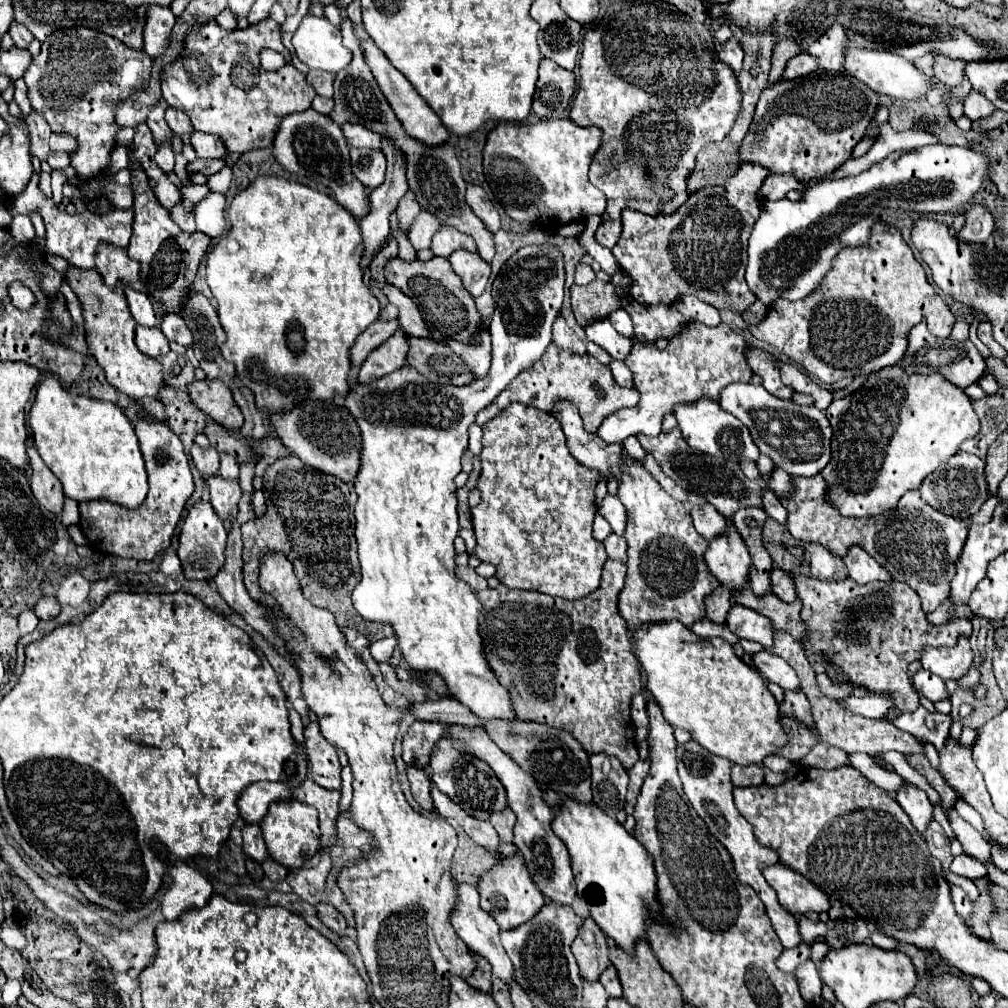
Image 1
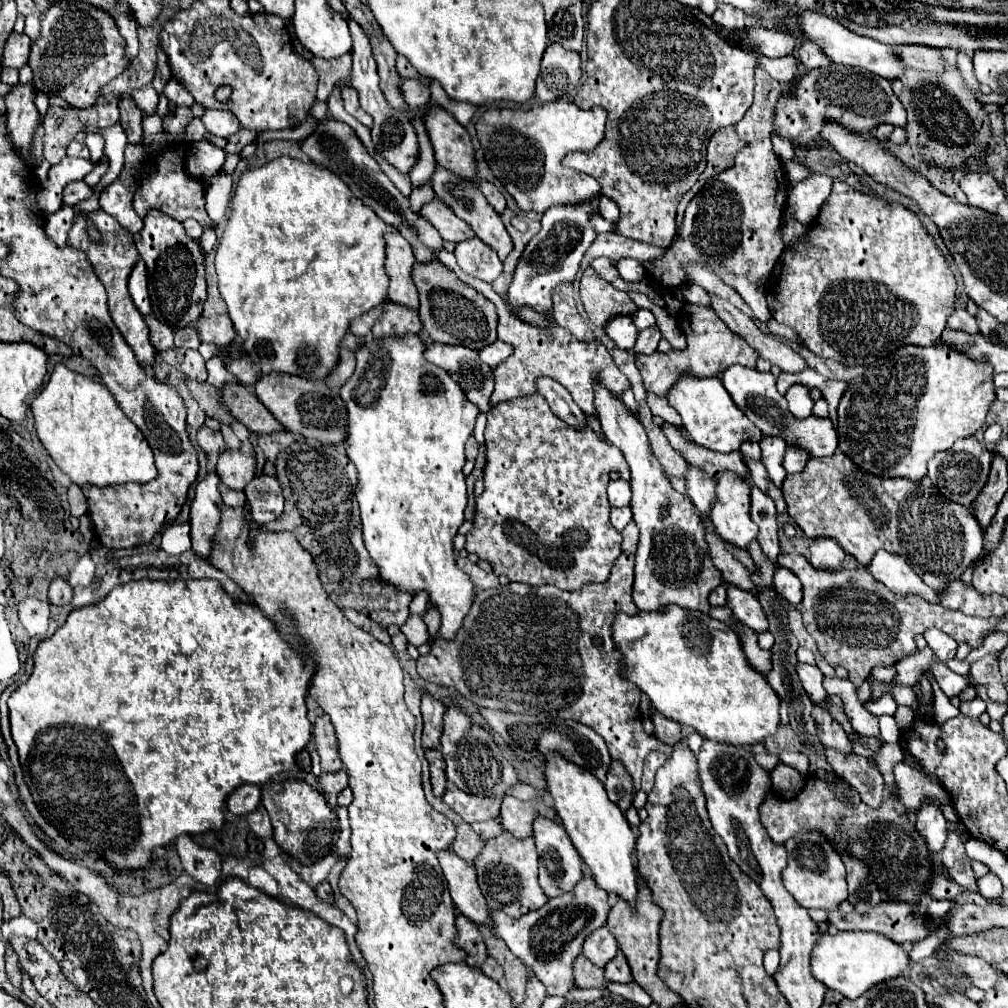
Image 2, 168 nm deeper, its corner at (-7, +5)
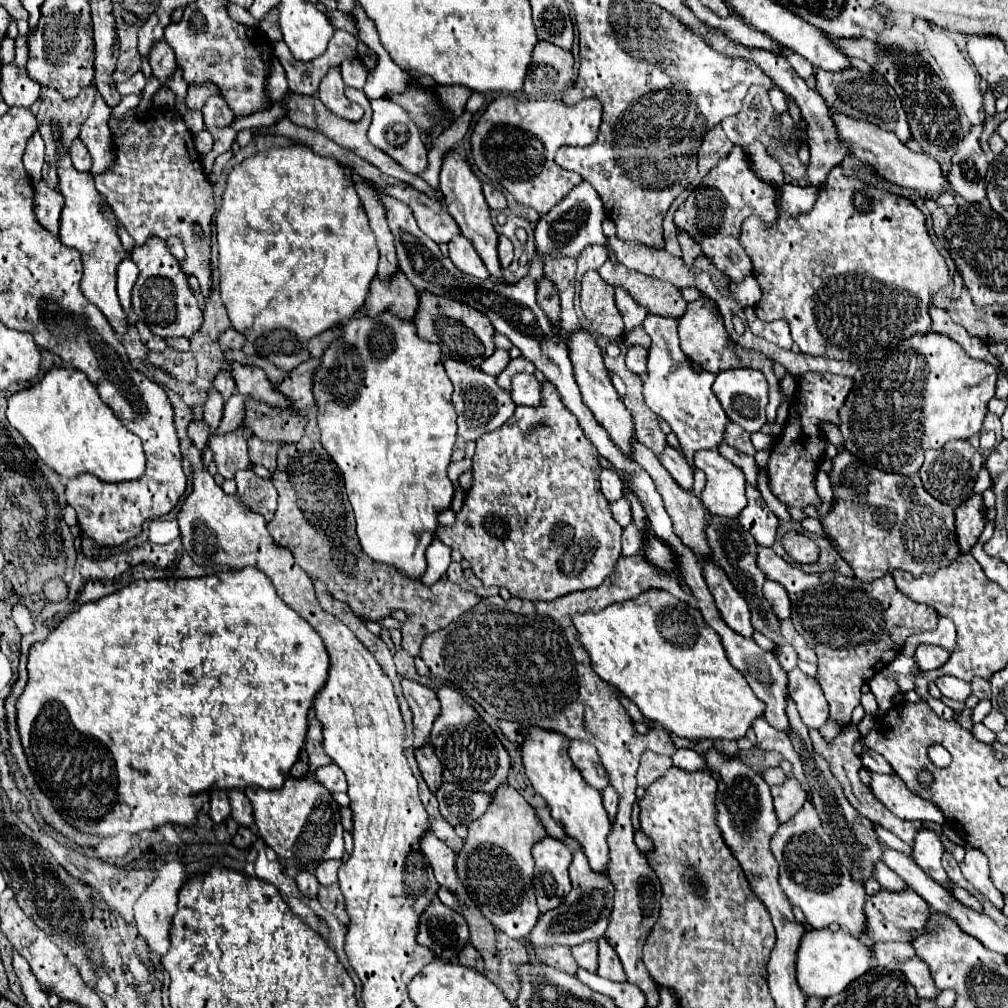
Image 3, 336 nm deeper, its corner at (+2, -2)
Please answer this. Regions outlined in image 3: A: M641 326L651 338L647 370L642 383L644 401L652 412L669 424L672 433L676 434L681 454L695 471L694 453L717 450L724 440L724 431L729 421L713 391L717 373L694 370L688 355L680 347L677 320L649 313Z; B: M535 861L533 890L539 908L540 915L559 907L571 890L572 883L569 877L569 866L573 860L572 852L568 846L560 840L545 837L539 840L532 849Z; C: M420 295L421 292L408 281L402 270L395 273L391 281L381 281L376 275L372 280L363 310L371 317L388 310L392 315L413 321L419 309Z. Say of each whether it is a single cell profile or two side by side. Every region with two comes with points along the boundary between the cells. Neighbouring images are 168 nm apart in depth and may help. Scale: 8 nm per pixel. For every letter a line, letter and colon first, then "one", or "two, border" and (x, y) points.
A: one
B: one
C: one

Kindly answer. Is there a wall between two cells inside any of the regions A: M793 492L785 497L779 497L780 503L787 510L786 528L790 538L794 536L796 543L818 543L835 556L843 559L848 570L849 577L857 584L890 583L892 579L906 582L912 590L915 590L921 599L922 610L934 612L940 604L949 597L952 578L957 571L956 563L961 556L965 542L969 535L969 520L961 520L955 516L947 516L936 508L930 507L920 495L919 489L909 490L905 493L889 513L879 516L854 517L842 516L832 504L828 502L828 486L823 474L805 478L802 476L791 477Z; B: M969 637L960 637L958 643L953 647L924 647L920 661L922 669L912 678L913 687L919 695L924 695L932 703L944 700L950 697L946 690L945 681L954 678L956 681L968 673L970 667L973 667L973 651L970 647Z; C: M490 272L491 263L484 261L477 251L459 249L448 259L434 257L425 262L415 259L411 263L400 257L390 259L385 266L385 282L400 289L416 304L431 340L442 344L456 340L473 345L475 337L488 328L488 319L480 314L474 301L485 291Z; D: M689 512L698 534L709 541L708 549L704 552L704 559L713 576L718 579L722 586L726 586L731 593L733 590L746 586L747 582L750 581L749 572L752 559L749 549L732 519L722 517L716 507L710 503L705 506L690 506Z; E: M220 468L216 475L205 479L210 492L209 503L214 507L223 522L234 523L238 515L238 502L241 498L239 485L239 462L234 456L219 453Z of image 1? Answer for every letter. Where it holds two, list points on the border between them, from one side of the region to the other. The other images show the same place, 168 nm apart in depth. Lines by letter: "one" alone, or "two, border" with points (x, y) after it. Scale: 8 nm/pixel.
A: two, border (843, 559), (845, 553), (852, 546), (861, 547), (893, 578)
B: two, border (923, 667), (934, 673), (945, 680)
C: two, border (448, 259), (451, 269), (458, 277), (462, 286), (474, 298)
D: two, border (726, 519), (725, 530), (708, 540)
E: two, border (217, 474), (227, 479), (238, 479)

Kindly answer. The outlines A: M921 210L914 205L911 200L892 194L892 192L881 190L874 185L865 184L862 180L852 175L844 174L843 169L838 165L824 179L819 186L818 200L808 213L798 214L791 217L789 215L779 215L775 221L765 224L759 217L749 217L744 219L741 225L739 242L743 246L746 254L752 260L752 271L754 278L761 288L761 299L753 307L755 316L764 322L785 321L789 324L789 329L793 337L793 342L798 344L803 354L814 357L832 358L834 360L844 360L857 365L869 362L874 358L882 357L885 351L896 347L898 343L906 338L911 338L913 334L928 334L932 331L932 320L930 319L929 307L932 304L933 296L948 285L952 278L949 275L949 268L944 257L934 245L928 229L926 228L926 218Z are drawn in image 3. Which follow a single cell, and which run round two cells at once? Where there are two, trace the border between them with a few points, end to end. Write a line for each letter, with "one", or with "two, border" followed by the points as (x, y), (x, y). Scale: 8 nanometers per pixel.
A: one

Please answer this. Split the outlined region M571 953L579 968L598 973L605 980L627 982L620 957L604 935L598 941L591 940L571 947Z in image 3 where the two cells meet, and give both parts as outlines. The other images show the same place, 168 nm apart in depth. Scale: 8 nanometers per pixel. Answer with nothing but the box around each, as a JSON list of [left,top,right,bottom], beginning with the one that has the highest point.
[[597,935,627,982],[571,940,599,973]]

